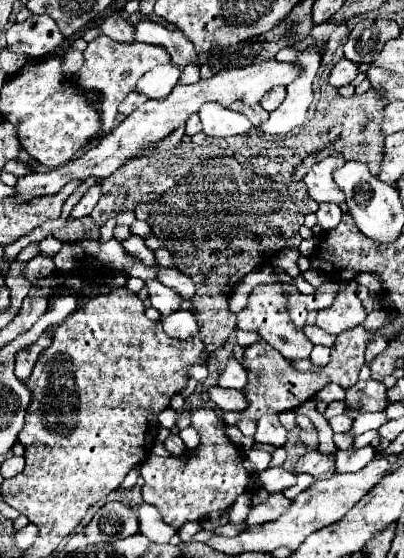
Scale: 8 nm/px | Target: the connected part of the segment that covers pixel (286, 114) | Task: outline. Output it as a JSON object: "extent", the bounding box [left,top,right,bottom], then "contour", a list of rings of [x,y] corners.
{"extent":[258,51,320,135],"contour":[[[316,51],[304,53],[296,63],[298,65],[302,63],[302,69],[304,69],[302,75],[286,87],[288,95],[282,101],[282,105],[270,113],[270,119],[266,123],[258,127],[268,135],[286,135],[288,131],[300,127],[306,121],[306,113],[314,97],[312,81],[320,67],[320,55]]]}

